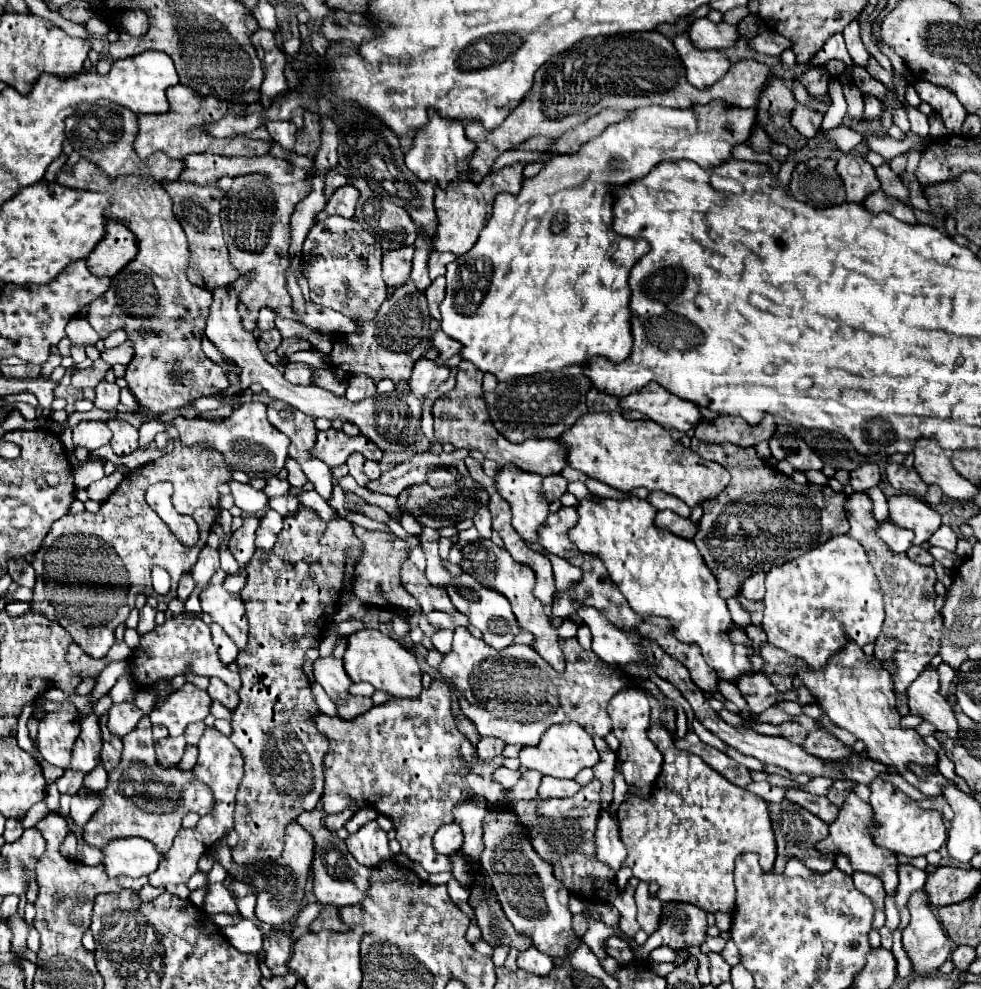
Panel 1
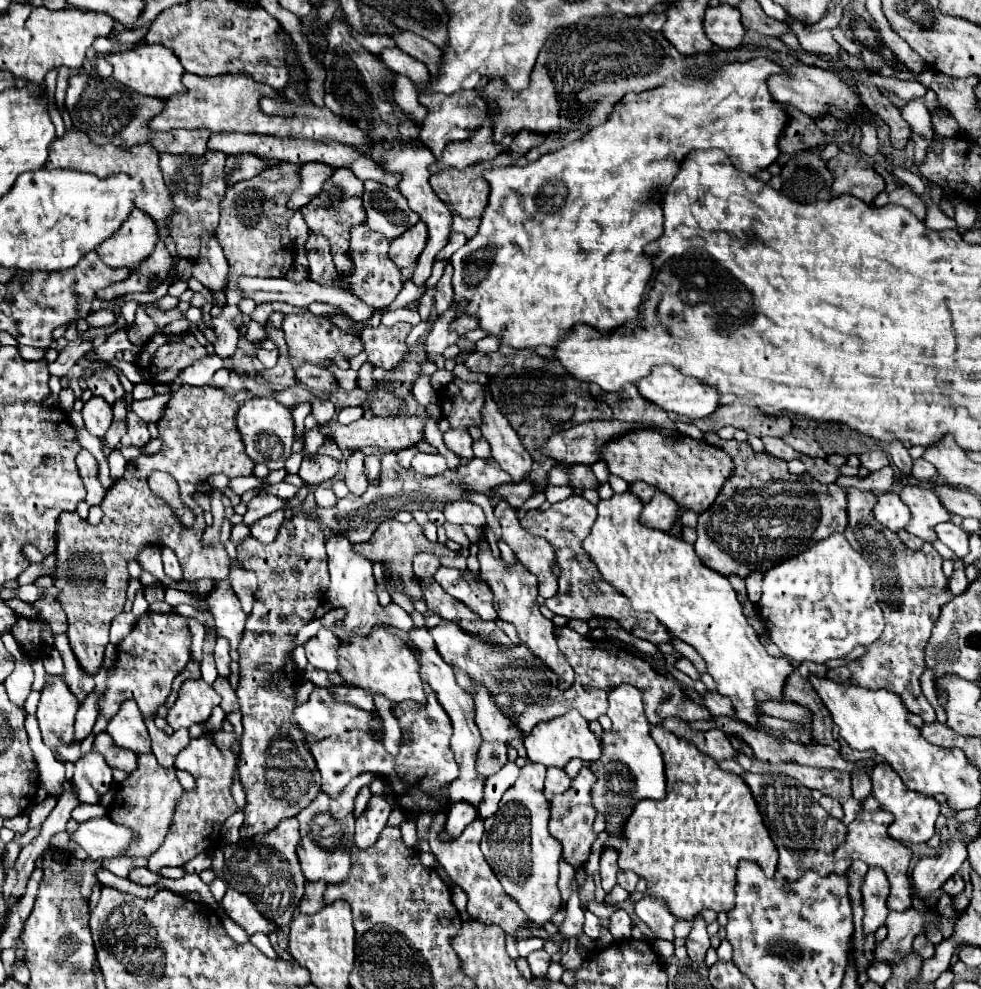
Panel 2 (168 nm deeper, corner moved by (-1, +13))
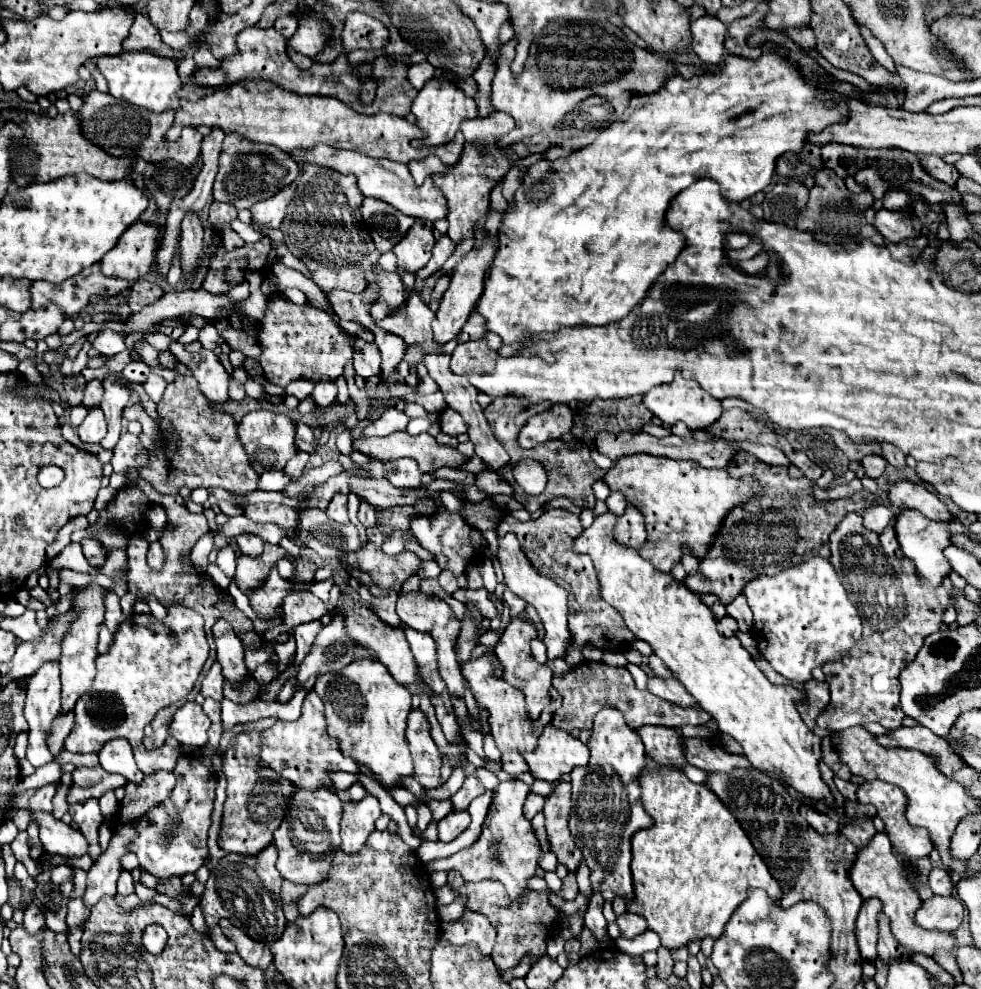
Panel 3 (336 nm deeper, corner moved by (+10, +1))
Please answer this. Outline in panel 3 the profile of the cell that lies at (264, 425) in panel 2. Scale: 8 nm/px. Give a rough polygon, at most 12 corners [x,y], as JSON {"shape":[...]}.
{"shape":[[252,411],[238,439],[252,467],[284,469],[294,455],[294,421]]}

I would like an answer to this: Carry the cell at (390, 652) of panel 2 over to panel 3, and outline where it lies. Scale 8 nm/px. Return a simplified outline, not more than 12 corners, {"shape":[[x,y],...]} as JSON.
{"shape":[[374,659],[320,677],[328,731],[384,787],[412,775],[412,695]]}

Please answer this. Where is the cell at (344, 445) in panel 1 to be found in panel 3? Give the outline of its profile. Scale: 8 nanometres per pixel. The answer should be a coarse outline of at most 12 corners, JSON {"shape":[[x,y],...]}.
{"shape":[[428,433],[360,437],[352,447],[376,461],[416,459],[422,473],[466,457]]}

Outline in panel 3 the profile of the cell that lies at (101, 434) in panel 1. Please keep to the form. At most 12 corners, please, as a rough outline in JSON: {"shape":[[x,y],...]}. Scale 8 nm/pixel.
{"shape":[[100,407],[90,409],[78,427],[82,443],[100,443],[106,419]]}

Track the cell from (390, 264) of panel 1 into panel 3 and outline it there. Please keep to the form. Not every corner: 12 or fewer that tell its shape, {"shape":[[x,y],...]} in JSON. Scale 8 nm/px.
{"shape":[[416,219],[392,249],[402,273],[416,273],[434,247],[432,223]]}

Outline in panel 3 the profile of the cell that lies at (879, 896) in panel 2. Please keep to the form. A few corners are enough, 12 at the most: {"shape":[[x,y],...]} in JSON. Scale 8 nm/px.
{"shape":[[866,899],[856,937],[862,959],[876,959],[880,899]]}

